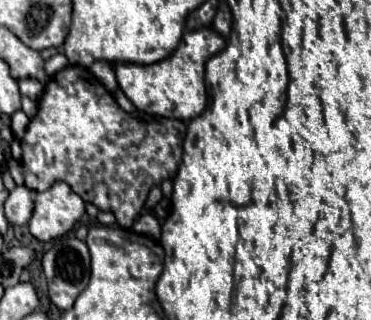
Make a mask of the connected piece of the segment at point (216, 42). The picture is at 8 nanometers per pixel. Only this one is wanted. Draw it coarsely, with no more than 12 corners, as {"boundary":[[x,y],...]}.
{"boundary":[[185,32],[155,64],[115,62],[137,110],[191,120],[207,106],[205,62],[225,48]]}

